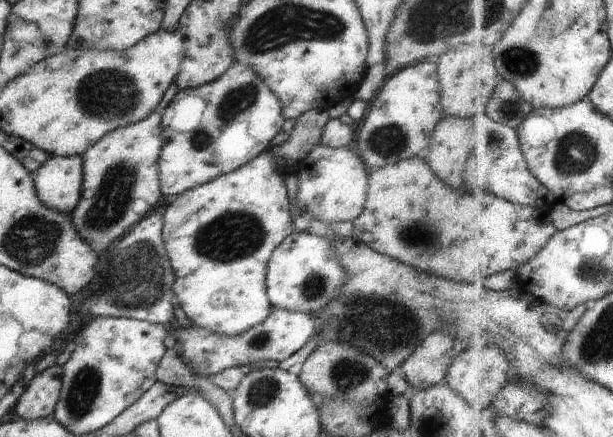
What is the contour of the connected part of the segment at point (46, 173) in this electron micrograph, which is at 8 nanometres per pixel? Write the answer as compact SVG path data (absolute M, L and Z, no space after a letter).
M51 155L30 175L39 200L54 211L69 216L82 194L82 156Z

